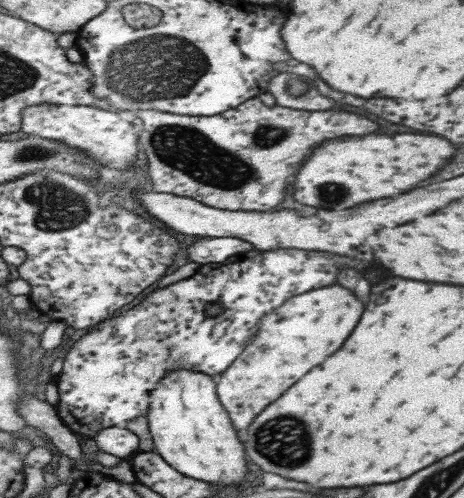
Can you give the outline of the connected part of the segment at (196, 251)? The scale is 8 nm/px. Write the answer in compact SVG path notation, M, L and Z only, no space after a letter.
M203 237L203 239L205 241L195 241L187 247L189 261L201 263L201 265L205 265L205 263L223 263L227 257L251 249L249 243L243 243L243 241L233 239L233 237L223 237L223 239Z

